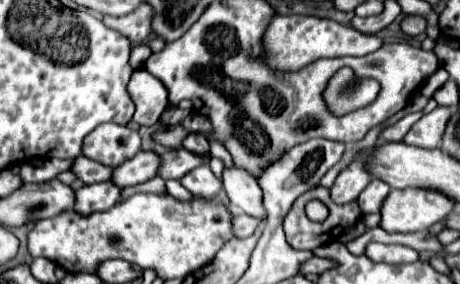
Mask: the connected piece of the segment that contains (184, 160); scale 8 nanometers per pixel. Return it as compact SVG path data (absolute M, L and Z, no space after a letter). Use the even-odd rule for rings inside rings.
M179 149L179 151L157 151L159 159L161 159L161 167L157 169L157 175L163 179L181 179L183 175L187 175L191 169L209 163L209 157L201 157L201 155L193 155L187 149Z

